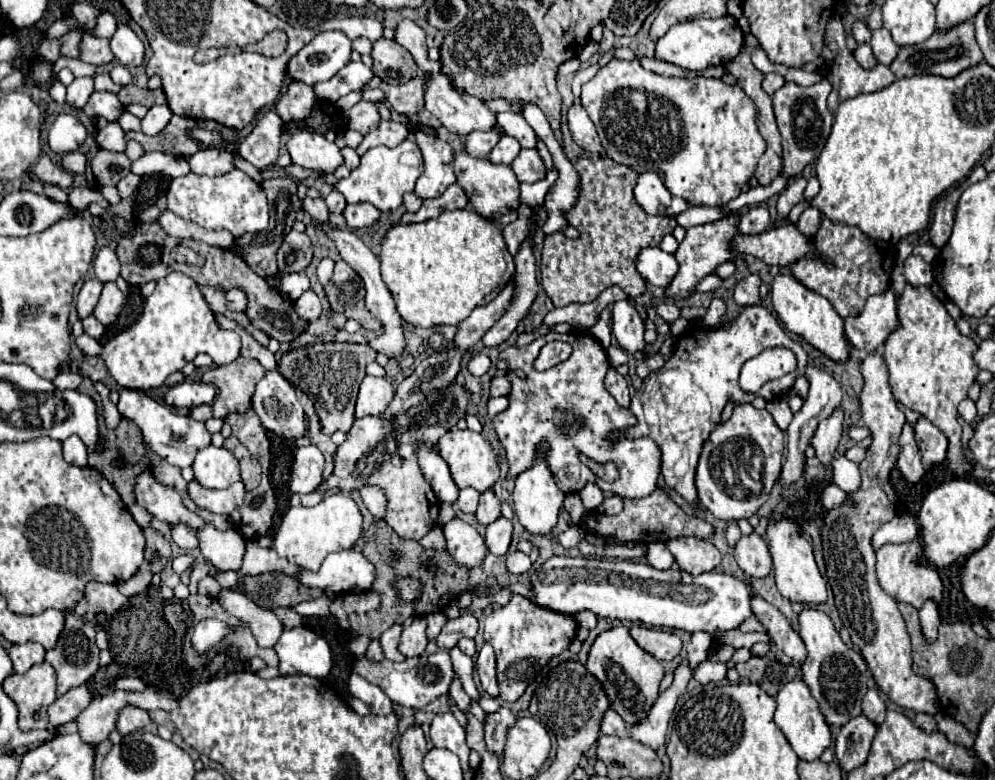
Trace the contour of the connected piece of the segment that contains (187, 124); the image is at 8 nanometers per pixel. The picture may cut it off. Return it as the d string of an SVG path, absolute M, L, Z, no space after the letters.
M173 116L171 122L157 136L143 136L143 132L127 132L127 138L137 140L147 152L165 152L173 156L193 156L201 150L201 144L191 136L197 120L185 116Z

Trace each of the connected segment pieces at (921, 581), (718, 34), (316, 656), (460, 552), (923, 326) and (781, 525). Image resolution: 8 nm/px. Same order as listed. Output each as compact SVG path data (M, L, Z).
M919 538L905 542L905 544L885 544L877 550L877 578L881 588L893 596L897 602L907 602L913 604L915 608L921 608L925 600L937 600L941 602L941 578L929 562L923 558L923 544Z
M721 16L715 20L699 18L699 20L691 20L669 28L669 32L657 40L655 58L671 62L685 70L701 72L701 70L707 70L709 66L723 66L731 62L743 50L743 44L745 44L745 34L741 32L733 16Z
M307 628L283 630L275 652L279 656L281 674L309 674L325 678L333 664L329 644Z
M455 516L443 526L443 532L447 538L447 552L459 566L475 568L483 562L487 548L481 534L471 524Z
M905 284L905 290L897 298L897 316L899 316L899 326L885 340L885 352L883 352L887 366L889 366L889 374L891 374L889 384L891 384L893 396L897 402L907 406L909 410L923 414L929 422L933 422L937 428L941 428L945 432L945 436L949 438L949 454L947 454L949 468L957 476L967 476L971 472L971 466L961 456L961 430L963 428L957 420L957 416L959 416L957 406L967 398L967 392L979 374L979 366L973 360L973 356L977 352L977 344L973 338L963 336L959 332L955 320L945 310L945 304L927 286Z
M779 518L777 522L769 524L767 528L767 540L769 540L769 552L773 558L773 570L775 570L775 582L777 590L781 592L783 598L789 602L799 602L803 606L819 606L827 602L827 582L823 580L811 544L801 538L799 524L795 524L789 518Z

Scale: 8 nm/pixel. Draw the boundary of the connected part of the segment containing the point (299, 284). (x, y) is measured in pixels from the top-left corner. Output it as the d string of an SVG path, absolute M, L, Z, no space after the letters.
M291 272L283 276L281 282L281 292L283 296L287 296L289 300L297 300L305 290L309 290L309 278L305 272Z

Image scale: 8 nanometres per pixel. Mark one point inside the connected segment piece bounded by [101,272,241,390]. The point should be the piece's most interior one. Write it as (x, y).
(176, 324)

